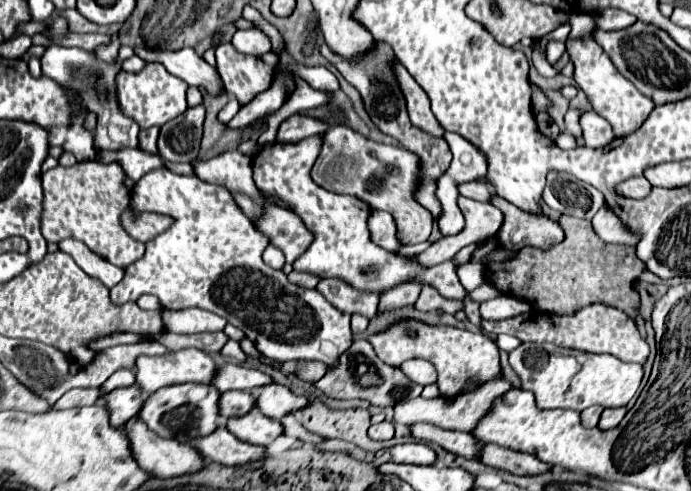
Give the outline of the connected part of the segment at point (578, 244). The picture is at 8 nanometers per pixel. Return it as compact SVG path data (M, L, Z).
M563 214L559 224L565 232L565 240L561 244L555 244L549 250L521 248L511 260L487 262L485 280L501 294L513 294L525 302L529 300L529 304L539 312L573 314L577 308L601 302L605 306L625 310L627 316L635 318L639 308L639 294L635 292L633 284L645 270L645 264L635 254L635 246L607 244L599 240L591 220Z

